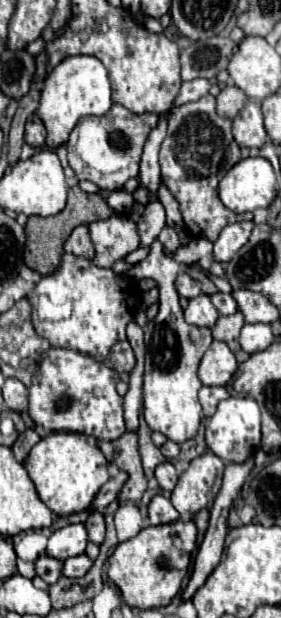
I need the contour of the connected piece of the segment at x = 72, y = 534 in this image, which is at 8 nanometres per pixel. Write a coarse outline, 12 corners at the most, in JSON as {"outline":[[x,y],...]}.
{"outline":[[82,522],[56,530],[46,552],[58,560],[86,550]]}

